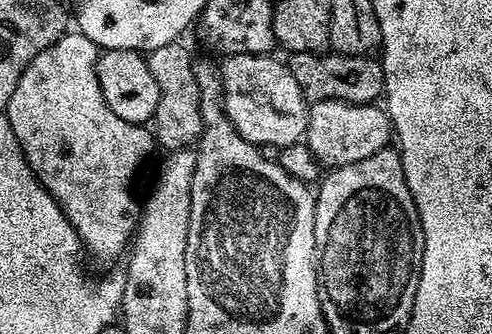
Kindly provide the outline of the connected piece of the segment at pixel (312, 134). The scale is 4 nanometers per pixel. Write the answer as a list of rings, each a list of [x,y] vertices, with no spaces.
[[[316,101],[306,114],[304,144],[322,167],[351,165],[387,148],[391,141],[392,126],[386,110],[374,103],[357,105],[347,101]]]

